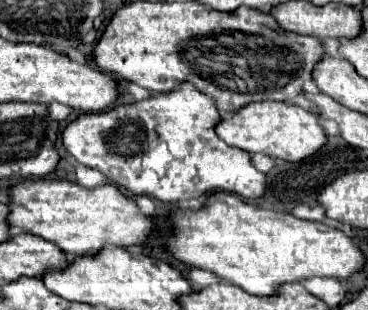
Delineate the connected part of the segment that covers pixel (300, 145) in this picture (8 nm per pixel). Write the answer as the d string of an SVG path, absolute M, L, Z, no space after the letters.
M254 102L234 112L230 120L222 120L216 126L216 134L234 148L242 148L252 154L266 154L272 158L282 158L286 162L302 162L304 158L320 152L328 136L318 122L318 116L288 102Z

